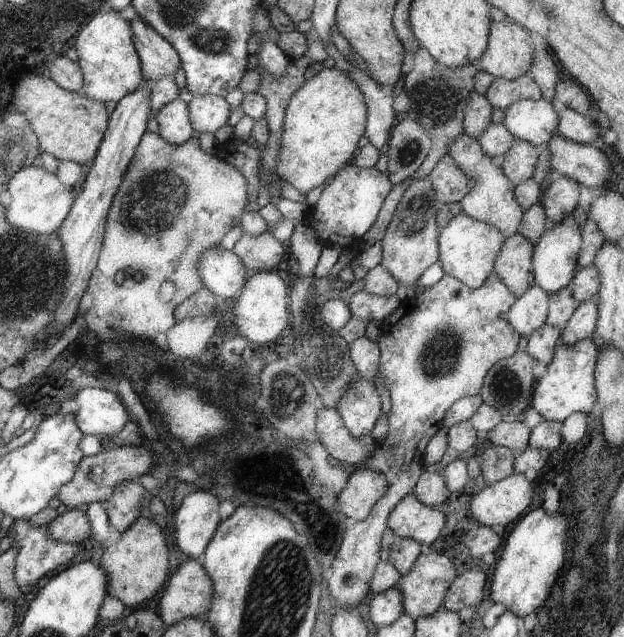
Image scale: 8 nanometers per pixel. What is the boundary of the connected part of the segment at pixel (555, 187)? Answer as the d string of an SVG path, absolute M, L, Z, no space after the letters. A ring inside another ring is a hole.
M555 177L553 183L549 183L549 187L543 193L541 199L541 207L545 211L545 219L547 225L559 223L561 219L565 219L567 215L573 215L575 207L577 207L577 199L579 199L579 183L567 179L567 177Z

